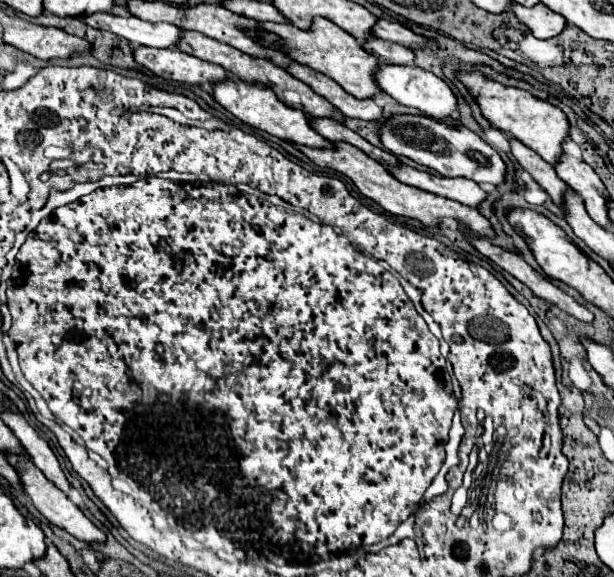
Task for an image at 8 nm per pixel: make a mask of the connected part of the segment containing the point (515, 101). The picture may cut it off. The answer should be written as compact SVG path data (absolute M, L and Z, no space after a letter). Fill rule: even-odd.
M457 71L457 79L467 87L471 97L477 101L481 115L493 127L517 137L521 143L531 147L535 153L539 153L551 165L557 163L557 157L563 153L561 141L569 135L567 117L559 107L533 97L529 91L523 91L517 87L505 87L505 85L485 77L479 71Z

